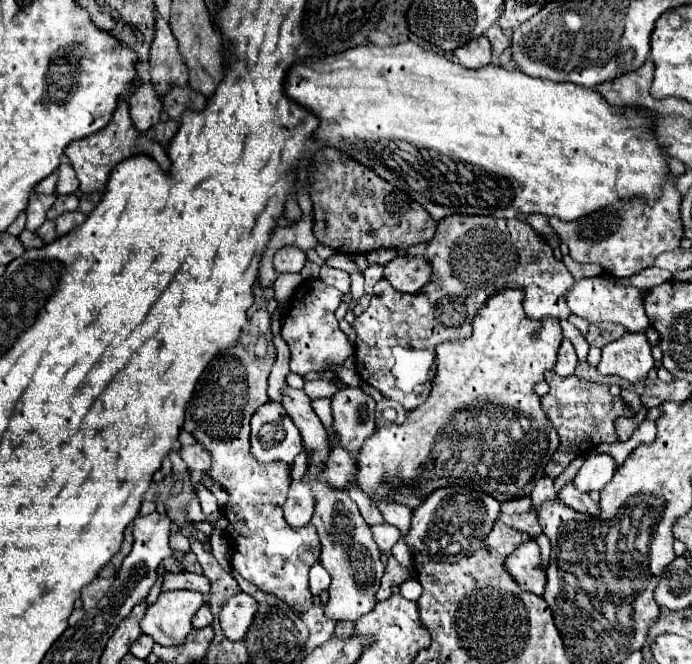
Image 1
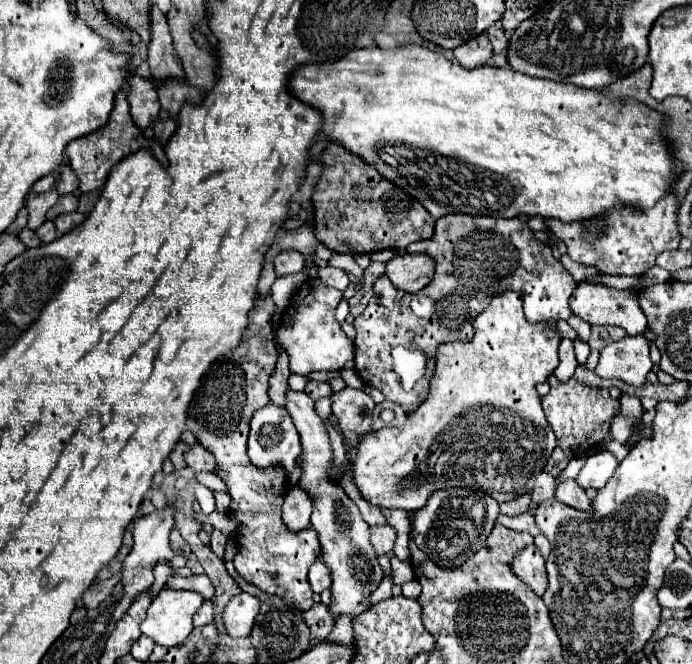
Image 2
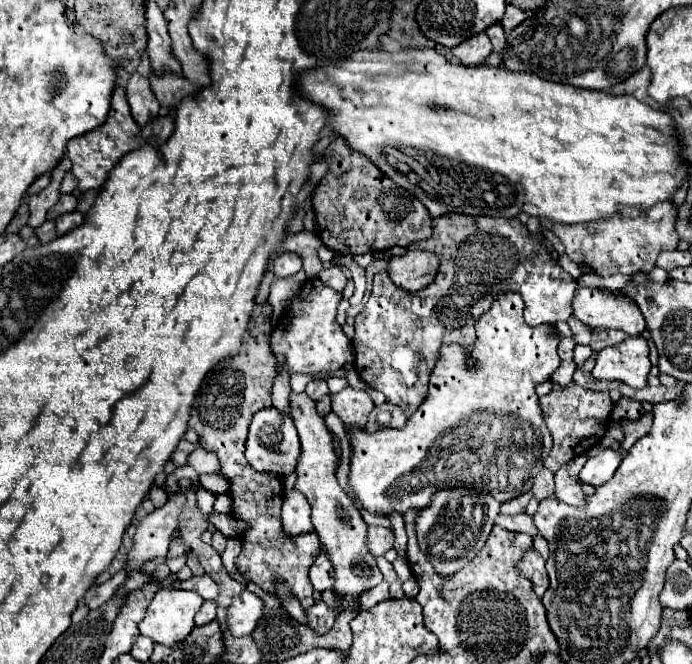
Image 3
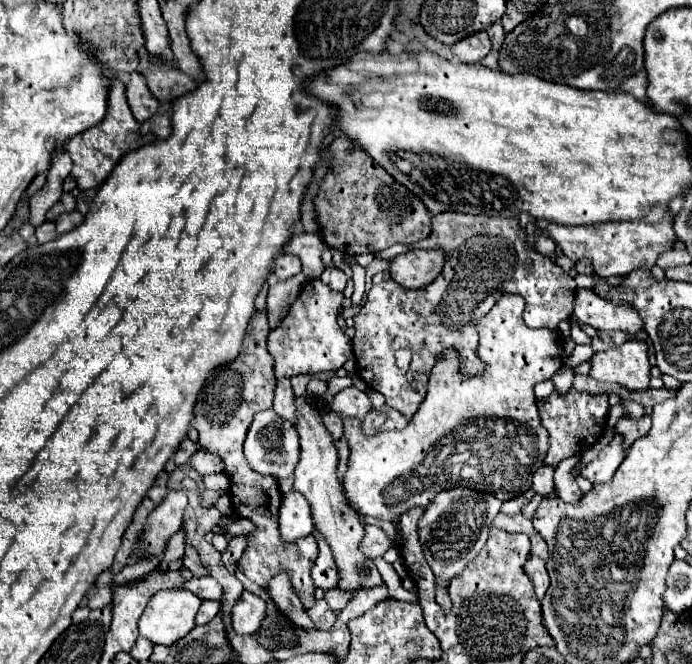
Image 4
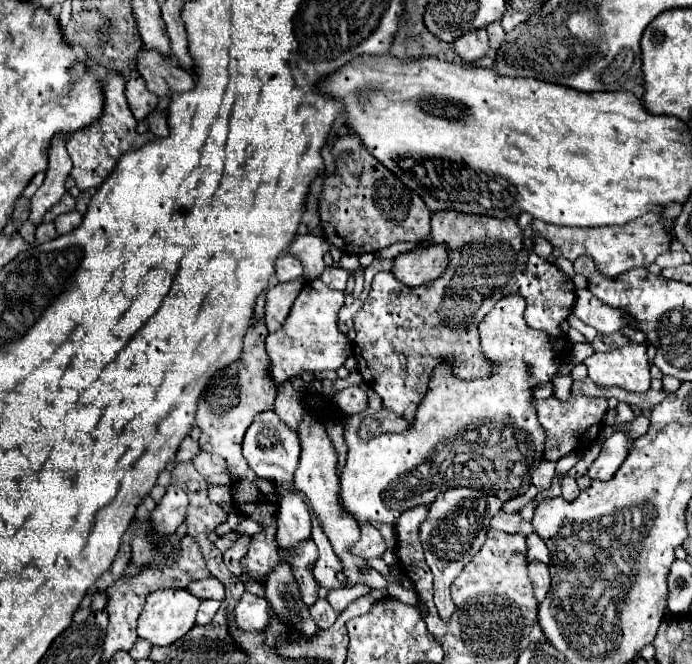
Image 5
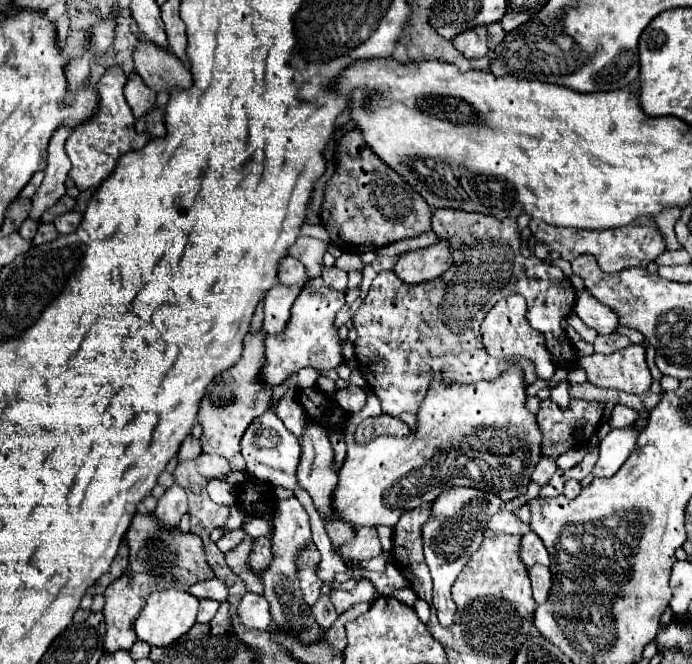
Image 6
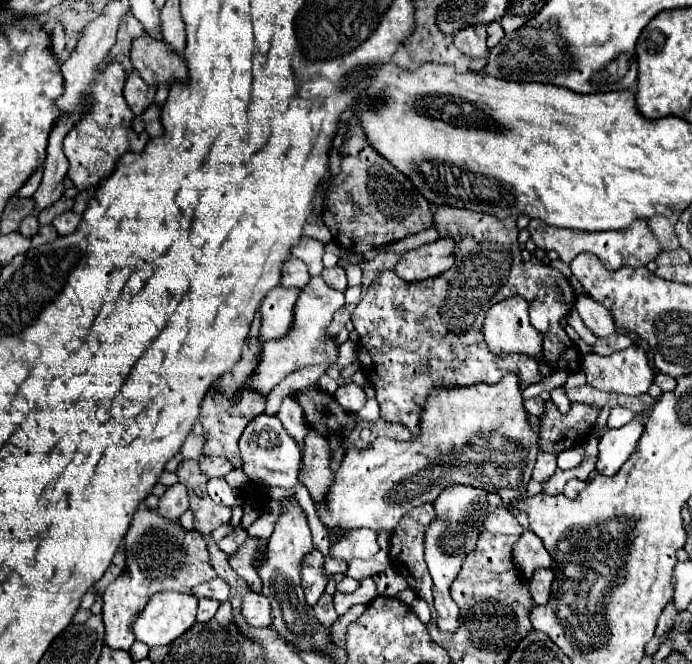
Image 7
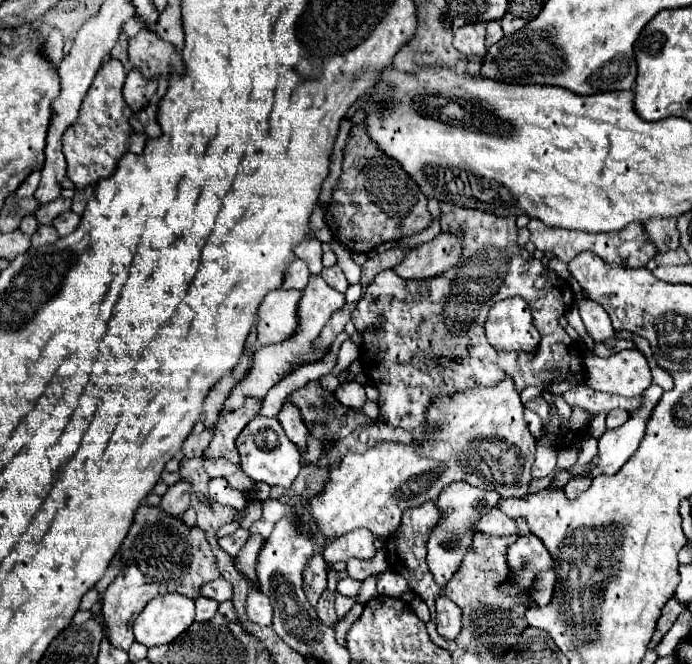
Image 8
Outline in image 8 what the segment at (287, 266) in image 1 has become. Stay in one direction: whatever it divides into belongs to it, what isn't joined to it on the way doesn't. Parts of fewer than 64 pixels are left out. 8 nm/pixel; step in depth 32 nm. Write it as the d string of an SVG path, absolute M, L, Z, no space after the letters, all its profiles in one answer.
M296 258L296 260L288 266L288 270L286 270L286 274L284 274L284 284L282 284L282 288L304 292L306 286L308 286L308 278L310 278L310 272L308 272L306 262Z

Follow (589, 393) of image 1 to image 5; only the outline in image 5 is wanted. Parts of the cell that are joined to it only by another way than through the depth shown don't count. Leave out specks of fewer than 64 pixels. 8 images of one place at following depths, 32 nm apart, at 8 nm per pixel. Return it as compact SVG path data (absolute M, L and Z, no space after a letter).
M570 396L566 404L558 402L556 398L546 398L536 402L536 412L538 412L538 422L542 424L546 432L546 450L544 458L556 462L558 458L570 454L570 452L580 452L586 450L600 434L602 430L602 416L606 412L608 402L604 398L586 398L586 396Z

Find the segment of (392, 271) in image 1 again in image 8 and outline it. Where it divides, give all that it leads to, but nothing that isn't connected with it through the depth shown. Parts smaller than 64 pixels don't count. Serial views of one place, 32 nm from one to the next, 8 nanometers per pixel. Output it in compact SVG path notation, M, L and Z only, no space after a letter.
M440 232L434 240L416 246L394 272L406 280L434 278L458 264L462 256L462 238L452 232Z

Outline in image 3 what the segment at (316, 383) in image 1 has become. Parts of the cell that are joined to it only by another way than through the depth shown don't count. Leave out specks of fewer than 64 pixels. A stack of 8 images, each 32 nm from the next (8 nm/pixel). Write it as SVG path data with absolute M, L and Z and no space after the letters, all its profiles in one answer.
M310 380L308 386L306 386L306 394L312 398L312 400L320 400L324 394L328 394L328 386L326 386L326 380Z

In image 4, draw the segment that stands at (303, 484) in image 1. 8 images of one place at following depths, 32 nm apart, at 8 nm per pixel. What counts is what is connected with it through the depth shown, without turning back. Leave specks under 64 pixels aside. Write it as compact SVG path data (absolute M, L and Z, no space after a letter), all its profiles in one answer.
M288 492L282 496L280 504L280 538L282 542L296 542L312 534L312 514L310 504L300 492Z

